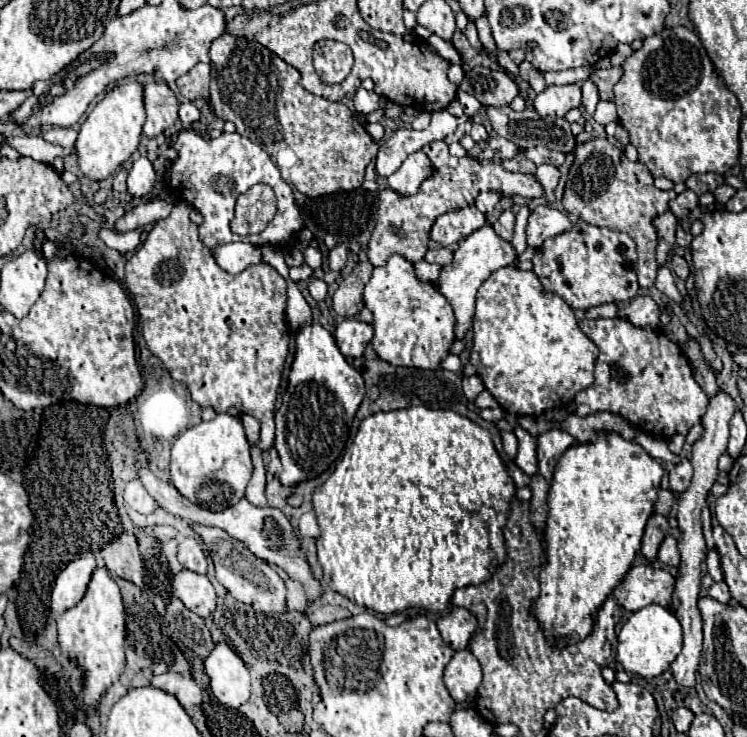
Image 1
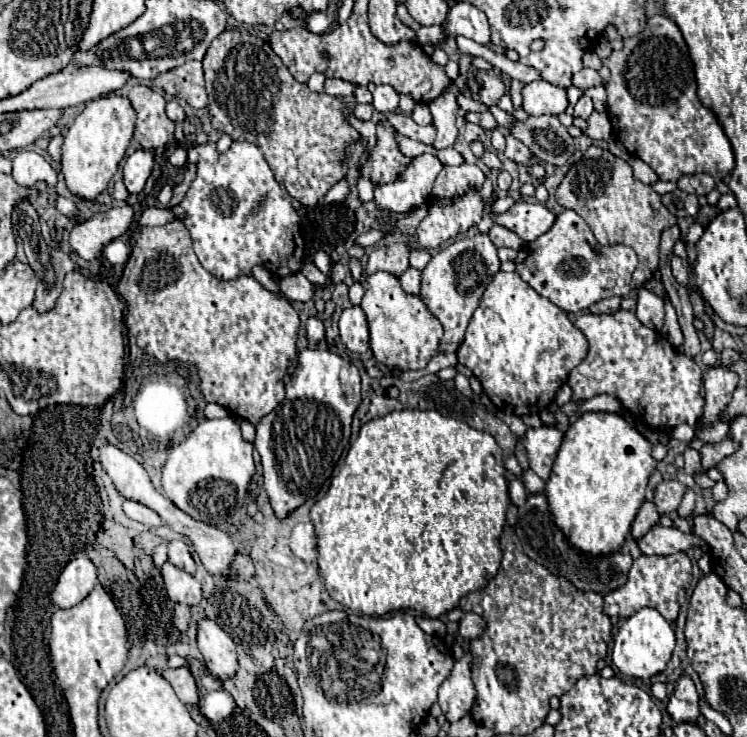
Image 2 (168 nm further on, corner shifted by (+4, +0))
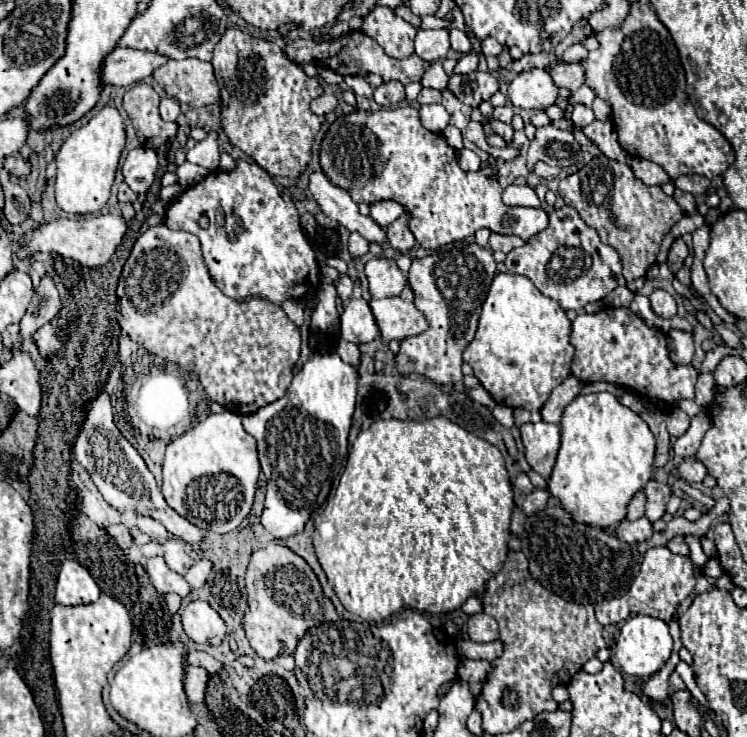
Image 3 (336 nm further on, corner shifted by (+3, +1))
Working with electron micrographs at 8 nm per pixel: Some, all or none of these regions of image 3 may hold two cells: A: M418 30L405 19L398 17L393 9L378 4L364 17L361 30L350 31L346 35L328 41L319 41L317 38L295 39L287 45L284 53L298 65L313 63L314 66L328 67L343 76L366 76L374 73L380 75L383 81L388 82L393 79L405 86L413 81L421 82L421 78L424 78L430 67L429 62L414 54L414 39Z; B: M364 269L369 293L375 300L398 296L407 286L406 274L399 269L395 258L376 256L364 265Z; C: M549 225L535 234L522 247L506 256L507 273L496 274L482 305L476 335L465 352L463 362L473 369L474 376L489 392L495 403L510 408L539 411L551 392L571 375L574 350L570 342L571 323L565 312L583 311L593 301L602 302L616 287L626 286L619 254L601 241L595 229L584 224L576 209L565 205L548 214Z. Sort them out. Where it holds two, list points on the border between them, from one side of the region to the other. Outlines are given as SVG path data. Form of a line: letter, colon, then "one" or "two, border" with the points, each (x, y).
A: two, border (359, 30), (370, 36), (390, 56), (404, 58), (413, 54)
B: one
C: two, border (507, 272), (526, 276), (541, 292), (553, 298), (566, 311)

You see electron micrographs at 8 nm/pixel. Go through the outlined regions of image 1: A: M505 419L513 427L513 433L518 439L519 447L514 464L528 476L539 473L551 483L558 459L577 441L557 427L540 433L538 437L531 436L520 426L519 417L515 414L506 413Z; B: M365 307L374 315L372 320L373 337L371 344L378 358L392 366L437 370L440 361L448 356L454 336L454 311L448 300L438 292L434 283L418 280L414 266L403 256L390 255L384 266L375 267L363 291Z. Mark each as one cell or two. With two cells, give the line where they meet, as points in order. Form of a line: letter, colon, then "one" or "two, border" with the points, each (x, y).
A: two, border (536, 437), (535, 452), (538, 472)
B: one

